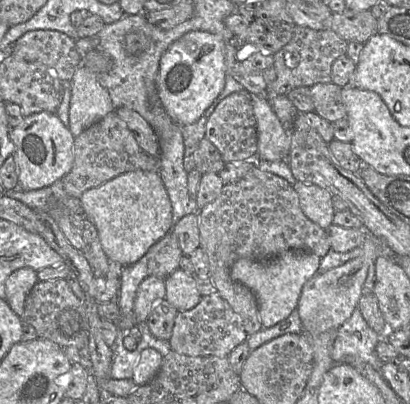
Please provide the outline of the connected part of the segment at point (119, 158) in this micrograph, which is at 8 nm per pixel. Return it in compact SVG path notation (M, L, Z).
M111 112L75 137L73 144L74 160L70 172L62 178L68 195L81 198L91 188L130 171L142 170L159 173L160 158L144 152L124 121Z

